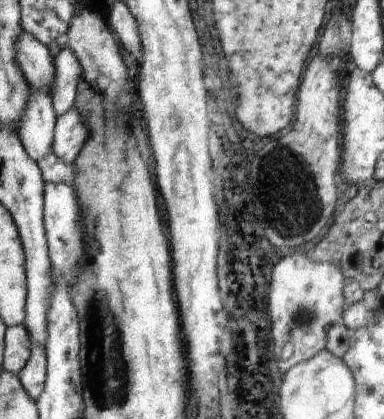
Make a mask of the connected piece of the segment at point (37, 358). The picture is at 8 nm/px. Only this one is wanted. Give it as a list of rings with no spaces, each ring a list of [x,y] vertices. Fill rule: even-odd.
[[[33,344],[30,348],[29,362],[17,376],[22,381],[23,388],[38,400],[46,379],[46,352],[43,345]]]

